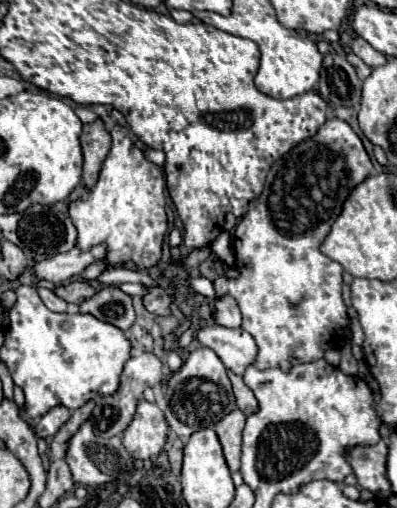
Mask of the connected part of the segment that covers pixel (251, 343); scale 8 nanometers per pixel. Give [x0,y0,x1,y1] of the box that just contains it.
[196,325,256,377]

